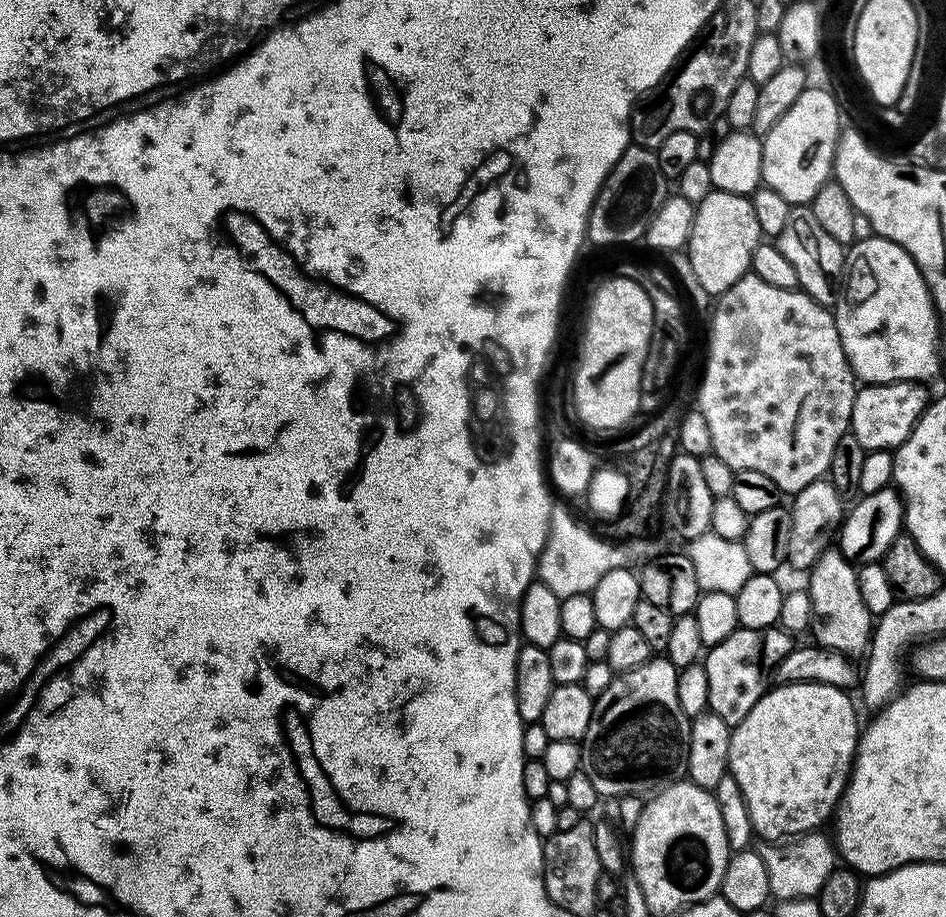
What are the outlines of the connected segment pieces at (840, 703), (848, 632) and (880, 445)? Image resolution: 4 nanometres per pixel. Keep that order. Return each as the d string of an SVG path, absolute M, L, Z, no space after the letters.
M784 682L781 688L765 691L760 701L752 707L750 714L742 718L740 724L731 729L730 754L728 755L728 772L738 782L742 790L742 798L746 798L746 806L750 810L750 822L752 831L761 841L780 842L785 838L796 838L803 833L809 833L819 829L820 824L829 823L830 817L835 813L840 797L844 794L844 788L848 785L848 777L852 775L852 762L856 758L856 745L860 743L862 724L856 721L856 708L852 705L849 693L843 688L835 688L832 685L809 682Z
M832 550L821 556L819 553L806 576L811 615L815 617L810 624L816 635L815 643L829 652L839 652L849 658L865 655L874 631L874 617L866 602L862 602L862 590L858 590L856 573L853 561L847 560L839 550Z
M897 382L895 384L865 383L854 398L850 436L860 448L868 452L895 450L912 432L926 407L924 392L919 383Z

